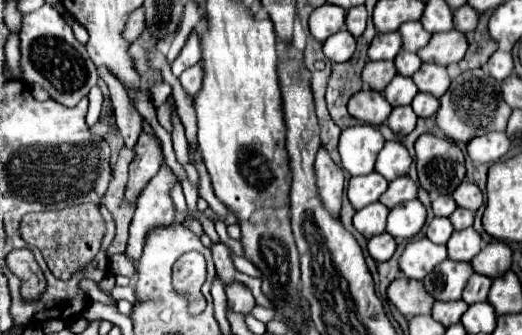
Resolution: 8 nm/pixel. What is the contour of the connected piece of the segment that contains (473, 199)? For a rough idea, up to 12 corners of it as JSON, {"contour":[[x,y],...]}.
{"contour":[[471,181],[455,189],[453,199],[459,207],[477,211],[483,193]]}

